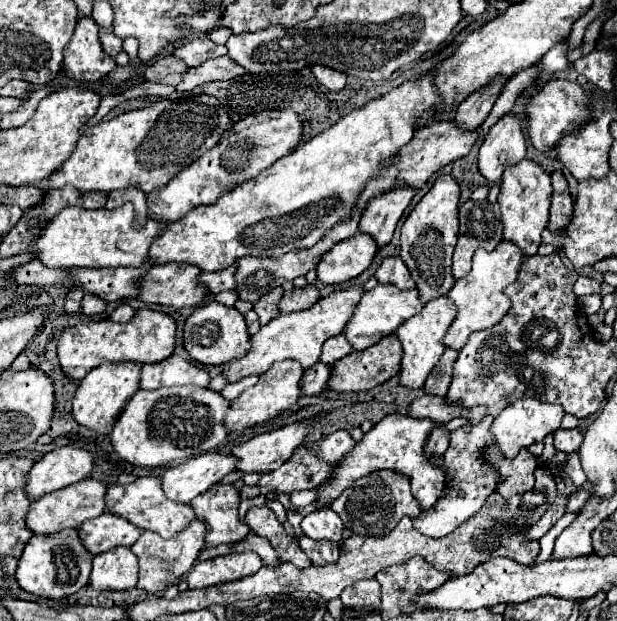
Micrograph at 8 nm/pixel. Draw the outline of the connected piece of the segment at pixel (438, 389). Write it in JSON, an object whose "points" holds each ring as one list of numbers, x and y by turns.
{"points":[[447,347,445,349,445,353,443,353,443,357,439,359,439,363,433,367,433,371,429,373,429,377,427,377,427,381,425,381,425,393,429,393,429,395,447,395,447,389,449,389,449,385,451,385,451,377,453,377,453,365,455,365,455,361,457,361,457,357,459,357,459,351,457,349,451,349,451,347]]}

